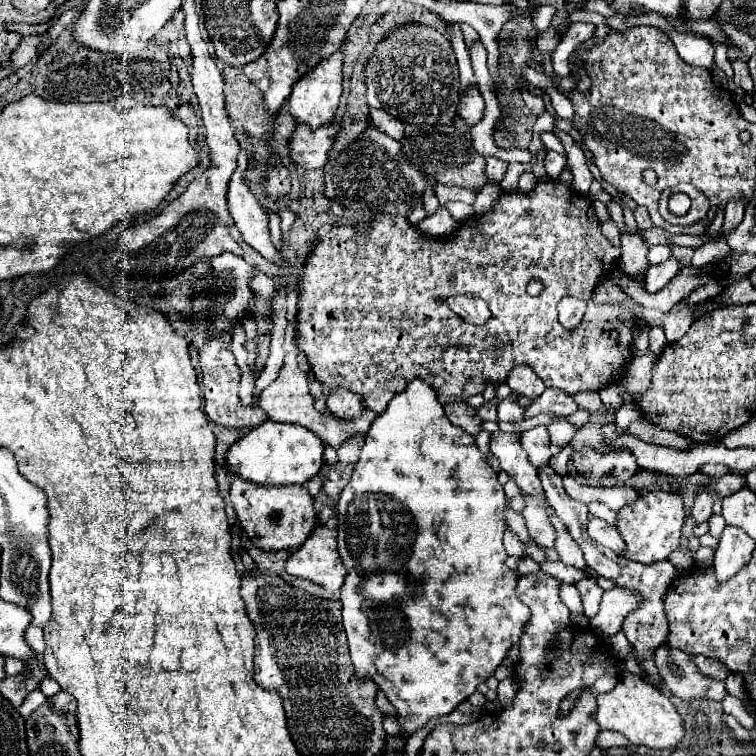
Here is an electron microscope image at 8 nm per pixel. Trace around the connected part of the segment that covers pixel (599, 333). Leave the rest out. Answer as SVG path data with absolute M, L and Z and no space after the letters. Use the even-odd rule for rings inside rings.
M548 178L546 182L536 182L534 188L530 192L520 192L520 190L502 190L500 192L500 202L494 204L492 210L488 210L486 214L474 214L470 216L466 222L462 222L454 234L446 236L446 238L434 238L434 236L426 236L422 234L418 228L414 228L406 216L402 214L378 214L372 222L370 222L370 232L360 234L356 230L356 226L348 224L348 226L330 226L326 228L328 232L312 246L308 258L306 258L306 266L300 274L300 282L298 282L298 310L294 314L294 326L296 326L296 346L306 354L306 362L310 364L310 372L322 382L326 384L330 390L336 386L342 386L344 390L350 390L358 396L362 396L362 404L366 410L372 410L376 414L382 414L388 406L388 402L392 400L394 394L400 394L406 390L408 382L412 382L414 378L426 380L430 382L430 386L436 390L438 402L440 404L450 404L450 402L464 402L470 396L482 394L484 392L484 382L490 382L492 386L498 386L500 382L506 380L508 372L518 366L518 364L526 364L530 366L548 388L556 388L562 390L570 396L574 396L576 392L590 392L590 390L600 390L608 384L614 384L622 378L628 362L632 360L632 350L630 344L634 342L636 334L638 334L638 326L640 320L630 314L630 312L622 312L618 314L618 308L614 306L596 306L592 302L592 294L598 288L600 280L606 278L616 266L618 266L618 258L620 258L620 248L612 246L608 242L608 238L602 234L600 230L600 220L596 216L594 206L586 200L584 194L578 194L572 186L566 186L564 182L560 182L558 178ZM538 278L544 284L544 290L540 296L528 296L526 292L526 284ZM456 294L474 294L480 296L482 300L486 300L490 304L492 316L486 324L482 326L472 326L466 324L462 318L458 318L446 304L448 296L456 296ZM564 296L576 296L588 302L588 310L582 318L582 322L578 324L578 328L574 330L566 330L558 318L556 318L556 304L564 298ZM612 334L618 334L618 338L614 340Z

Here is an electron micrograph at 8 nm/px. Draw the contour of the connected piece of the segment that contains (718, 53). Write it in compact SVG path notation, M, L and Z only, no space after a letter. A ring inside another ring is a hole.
M706 36L706 37L711 42L713 42L713 44L715 45L715 55L714 55L715 64L717 65L717 67L719 67L725 73L725 75L729 79L732 79L734 73L733 73L731 63L729 62L728 57L727 57L726 46L718 41L716 41L711 36Z

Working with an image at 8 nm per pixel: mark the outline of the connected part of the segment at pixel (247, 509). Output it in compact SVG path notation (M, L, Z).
M240 476L232 480L230 500L236 508L238 522L254 544L268 550L296 550L318 526L314 498L306 486L258 486Z

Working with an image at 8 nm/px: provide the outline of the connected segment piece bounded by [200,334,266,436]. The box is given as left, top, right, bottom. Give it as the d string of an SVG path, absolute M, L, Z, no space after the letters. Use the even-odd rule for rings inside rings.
M222 334L218 338L208 338L204 348L200 350L200 370L204 378L204 400L206 400L206 414L214 424L236 428L238 434L246 434L252 426L258 426L266 420L266 412L256 406L242 406L238 398L238 382L240 382L240 370L236 366L234 354L228 350L232 338L230 334Z

